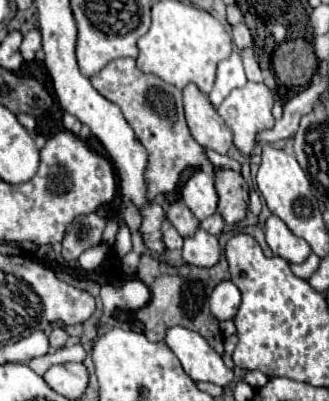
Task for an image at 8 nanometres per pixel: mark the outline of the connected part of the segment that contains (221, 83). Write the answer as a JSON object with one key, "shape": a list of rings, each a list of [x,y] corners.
{"shape":[[[233,50],[233,54],[225,60],[221,60],[221,64],[217,66],[217,78],[215,78],[215,86],[209,92],[209,100],[211,104],[217,108],[221,104],[221,100],[233,90],[239,88],[247,82],[245,72],[243,72],[243,62],[237,50]]]}

